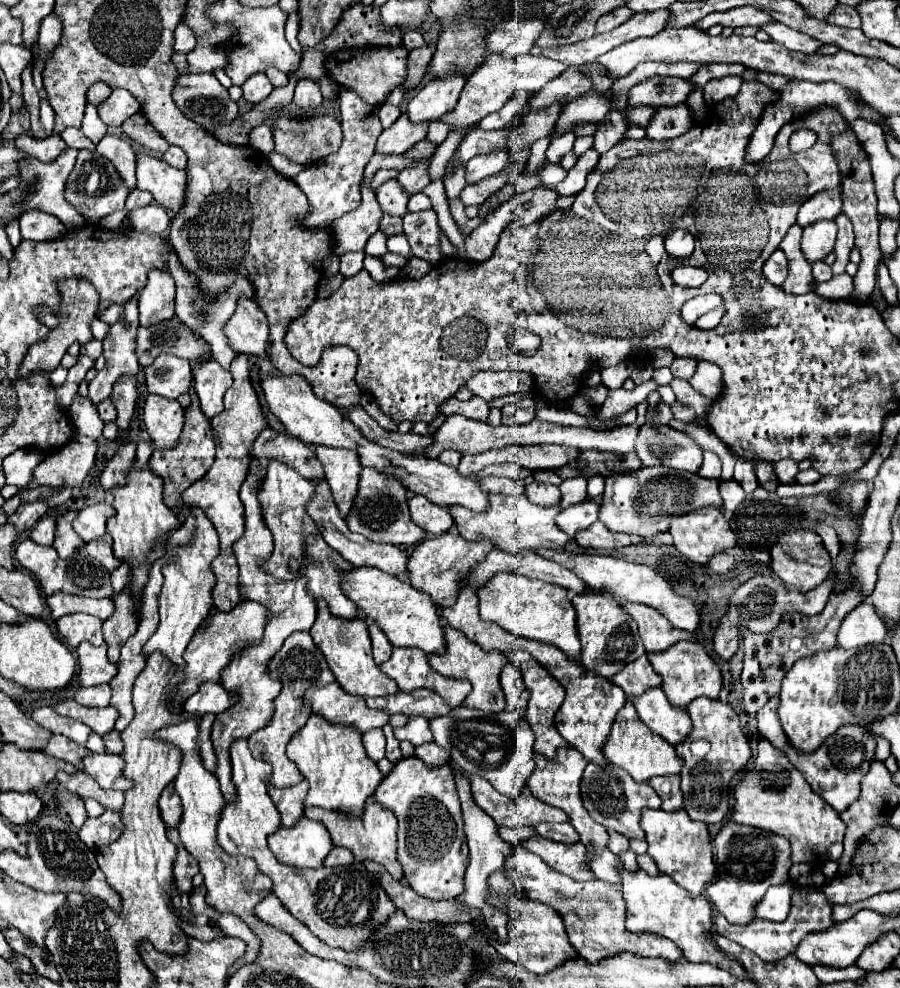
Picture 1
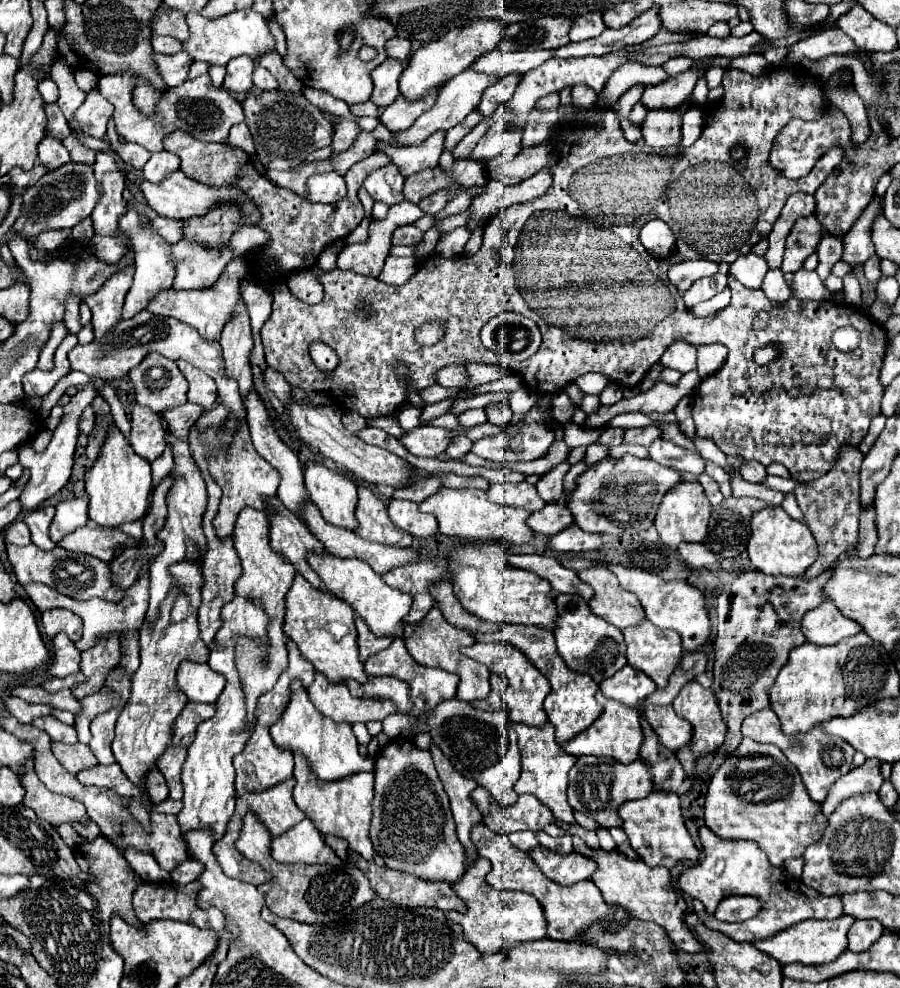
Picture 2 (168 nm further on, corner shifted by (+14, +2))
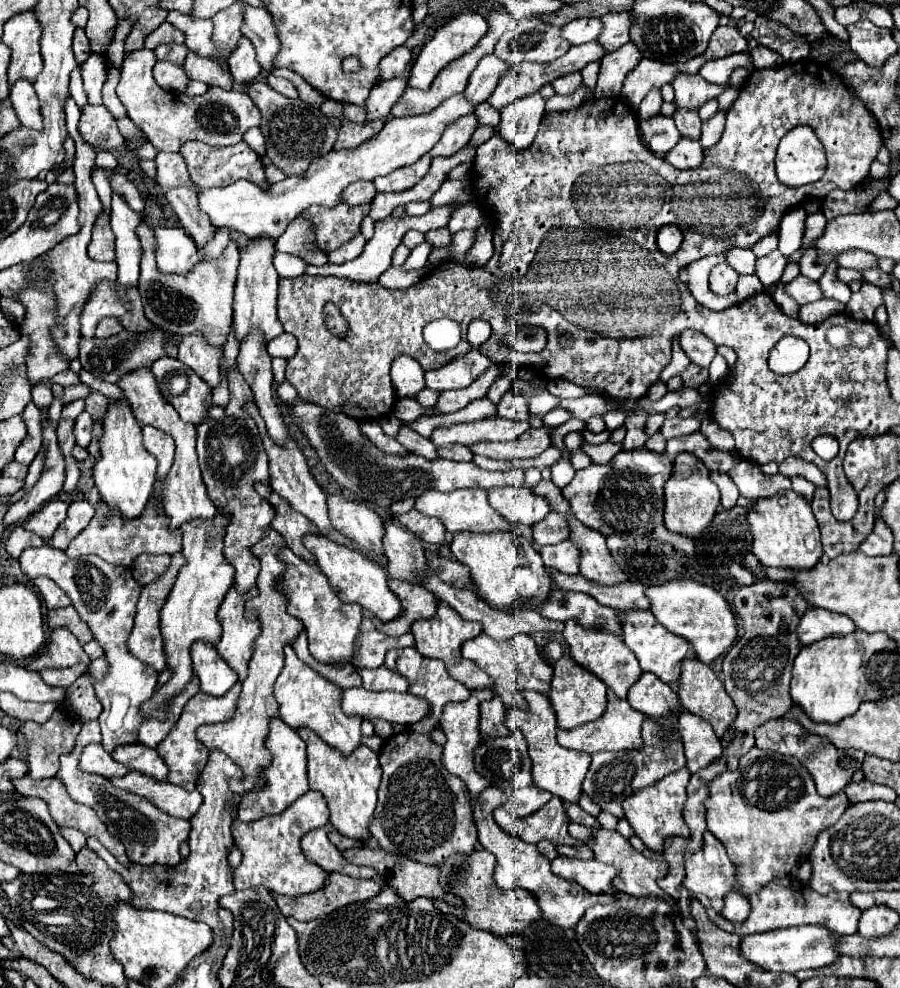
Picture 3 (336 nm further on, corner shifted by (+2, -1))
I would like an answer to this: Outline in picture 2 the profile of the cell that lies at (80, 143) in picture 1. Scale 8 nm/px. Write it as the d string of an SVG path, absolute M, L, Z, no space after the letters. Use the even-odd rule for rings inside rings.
M68 136L64 142L62 142L64 146L66 146L66 150L70 152L70 158L74 160L74 162L94 162L94 150L88 150L86 146L82 146L80 142L78 142L78 138L76 136Z

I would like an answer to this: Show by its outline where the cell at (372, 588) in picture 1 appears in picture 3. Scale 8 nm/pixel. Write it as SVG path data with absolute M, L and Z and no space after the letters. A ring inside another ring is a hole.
M306 535L304 545L306 545L306 549L312 551L320 571L328 577L330 587L336 591L336 595L344 603L358 603L358 605L362 605L362 609L376 615L380 621L392 621L392 619L396 619L396 615L402 613L402 605L400 605L398 597L386 585L388 583L386 569L372 563L362 553L348 549L346 545L338 545L324 535Z

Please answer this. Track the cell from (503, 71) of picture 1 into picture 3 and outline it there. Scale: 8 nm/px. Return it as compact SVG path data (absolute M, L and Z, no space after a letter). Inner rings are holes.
M454 95L446 99L440 107L436 107L432 113L426 115L416 115L416 117L402 117L402 119L388 119L384 129L372 137L370 141L364 141L362 145L354 149L332 149L324 157L318 157L312 161L312 165L306 169L304 175L292 175L286 177L280 183L274 183L268 189L260 189L258 185L240 179L224 189L204 189L198 195L200 209L208 213L210 221L214 227L230 227L246 237L274 237L278 239L284 231L286 225L298 217L302 211L306 211L312 205L320 207L334 207L342 203L342 191L346 185L354 181L364 181L364 179L376 179L380 175L388 175L398 167L412 165L418 161L424 153L428 153L442 137L444 129L448 123L456 121L458 117L464 117L468 113L474 113L476 105L466 101L466 97Z

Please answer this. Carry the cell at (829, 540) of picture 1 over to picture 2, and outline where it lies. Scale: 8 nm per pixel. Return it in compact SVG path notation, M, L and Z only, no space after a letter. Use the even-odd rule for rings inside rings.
M788 494L786 496L786 500L782 502L782 508L794 518L794 520L798 520L798 522L804 522L804 514L802 514L802 510L798 508L798 504L796 504L796 500L794 500L794 494Z

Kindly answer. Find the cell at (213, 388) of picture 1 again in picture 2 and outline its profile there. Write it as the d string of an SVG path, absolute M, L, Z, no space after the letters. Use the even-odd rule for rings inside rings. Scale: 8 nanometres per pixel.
M178 362L178 368L186 376L186 380L190 382L188 402L200 404L202 408L210 410L212 404L216 402L216 382L206 372L198 370L196 366L192 366L188 362Z

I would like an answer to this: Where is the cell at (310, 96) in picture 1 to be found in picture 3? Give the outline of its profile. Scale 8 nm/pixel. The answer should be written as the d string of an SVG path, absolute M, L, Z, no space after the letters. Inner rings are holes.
M244 5L242 35L246 35L252 41L254 49L256 49L256 61L266 71L272 71L272 59L280 51L280 41L276 37L272 17L264 7Z

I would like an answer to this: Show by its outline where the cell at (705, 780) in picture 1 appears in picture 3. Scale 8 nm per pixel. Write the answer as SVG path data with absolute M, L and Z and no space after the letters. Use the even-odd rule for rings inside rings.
M686 657L680 663L680 677L678 677L678 697L684 705L686 711L706 719L718 737L724 735L724 729L728 729L728 725L736 719L736 707L732 705L732 699L728 697L724 683L716 677L716 673L704 665L702 661L698 661L696 657Z

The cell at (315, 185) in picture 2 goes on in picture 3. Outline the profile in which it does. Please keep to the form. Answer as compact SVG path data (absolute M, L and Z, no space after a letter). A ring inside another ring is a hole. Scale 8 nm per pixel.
M358 181L344 189L342 199L348 205L364 205L364 203L372 201L374 195L376 195L376 187L372 181Z

